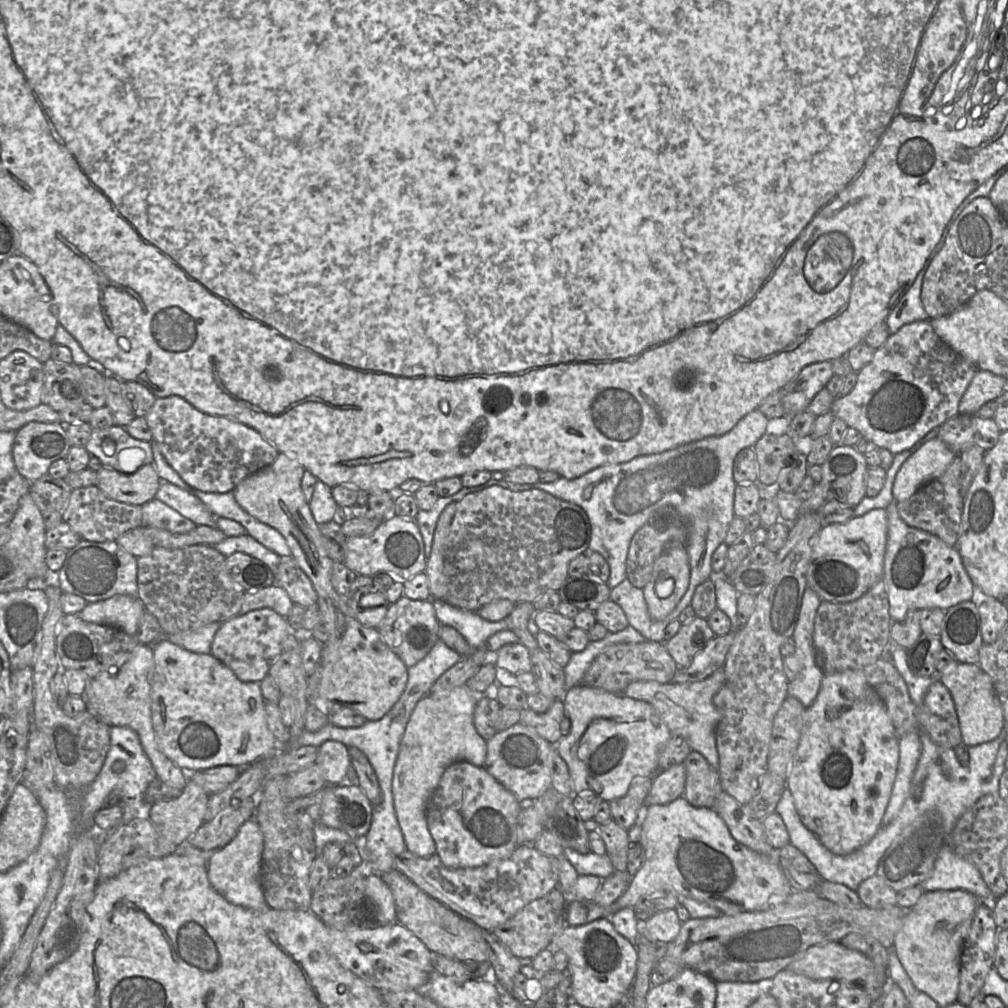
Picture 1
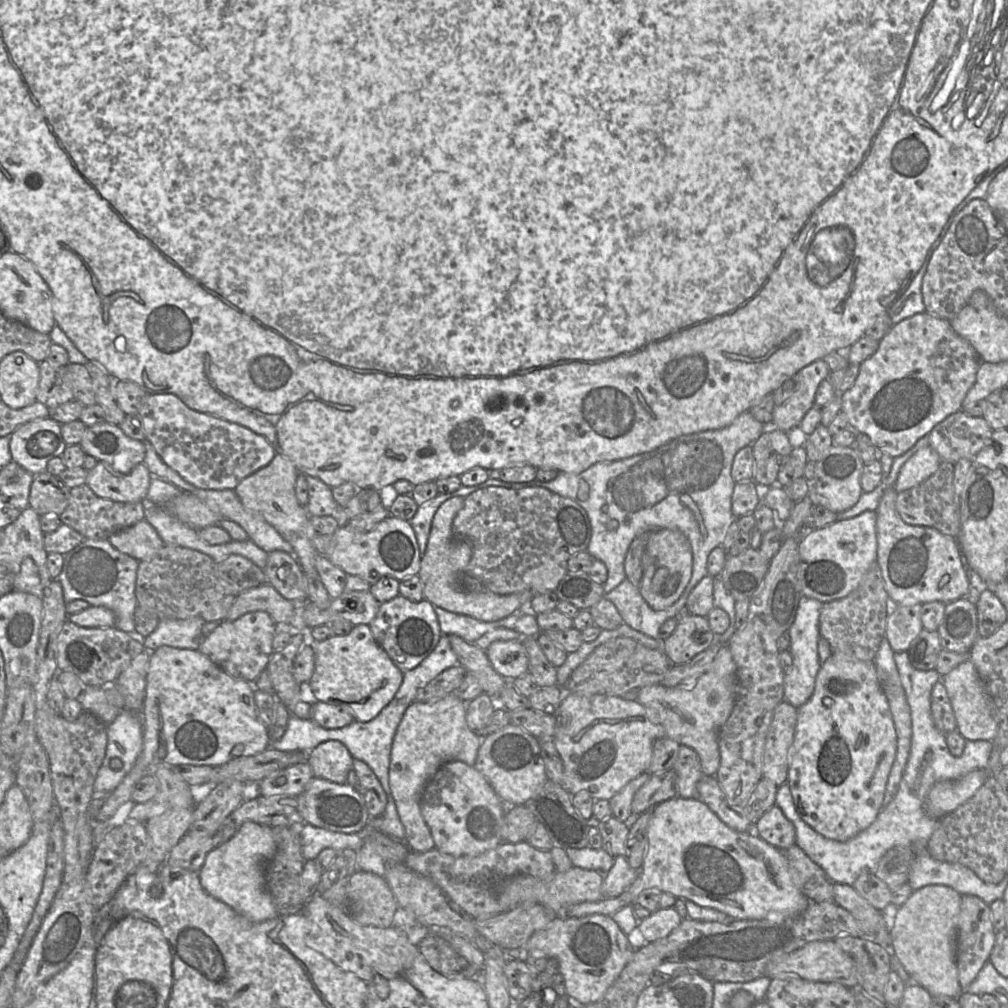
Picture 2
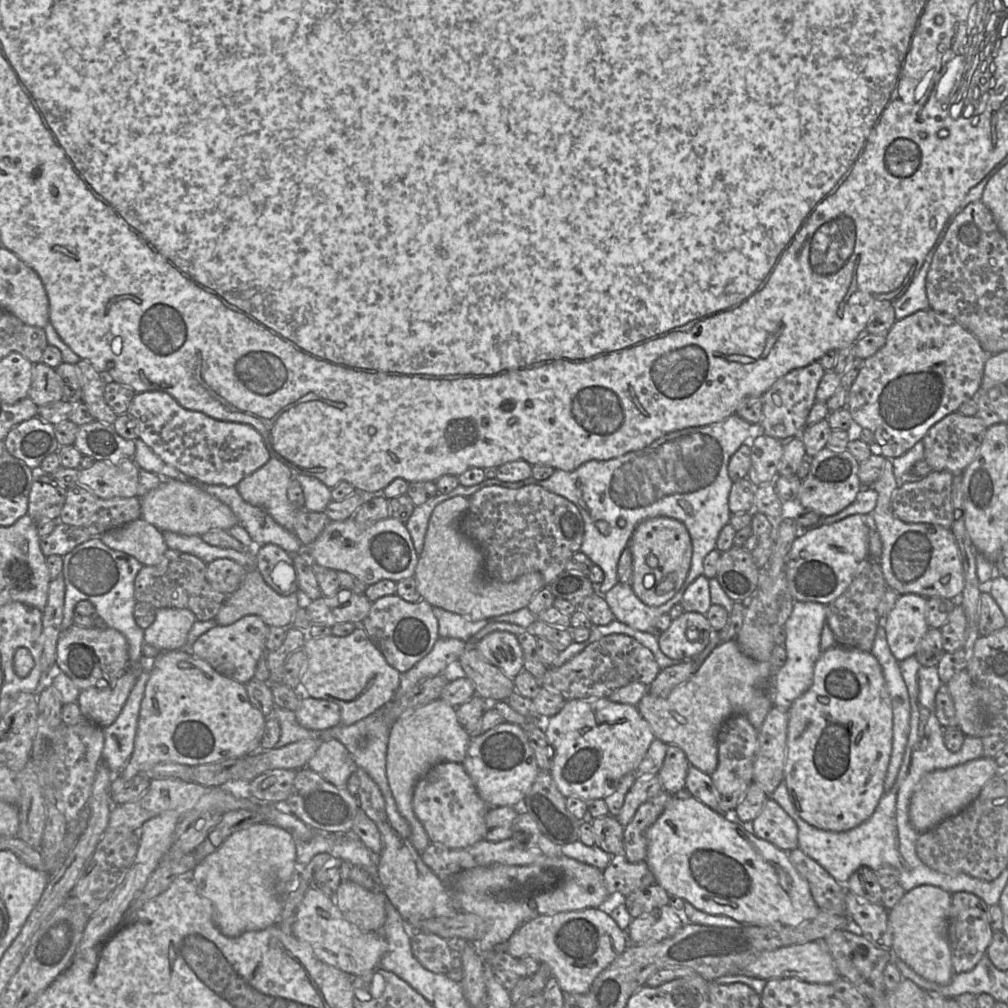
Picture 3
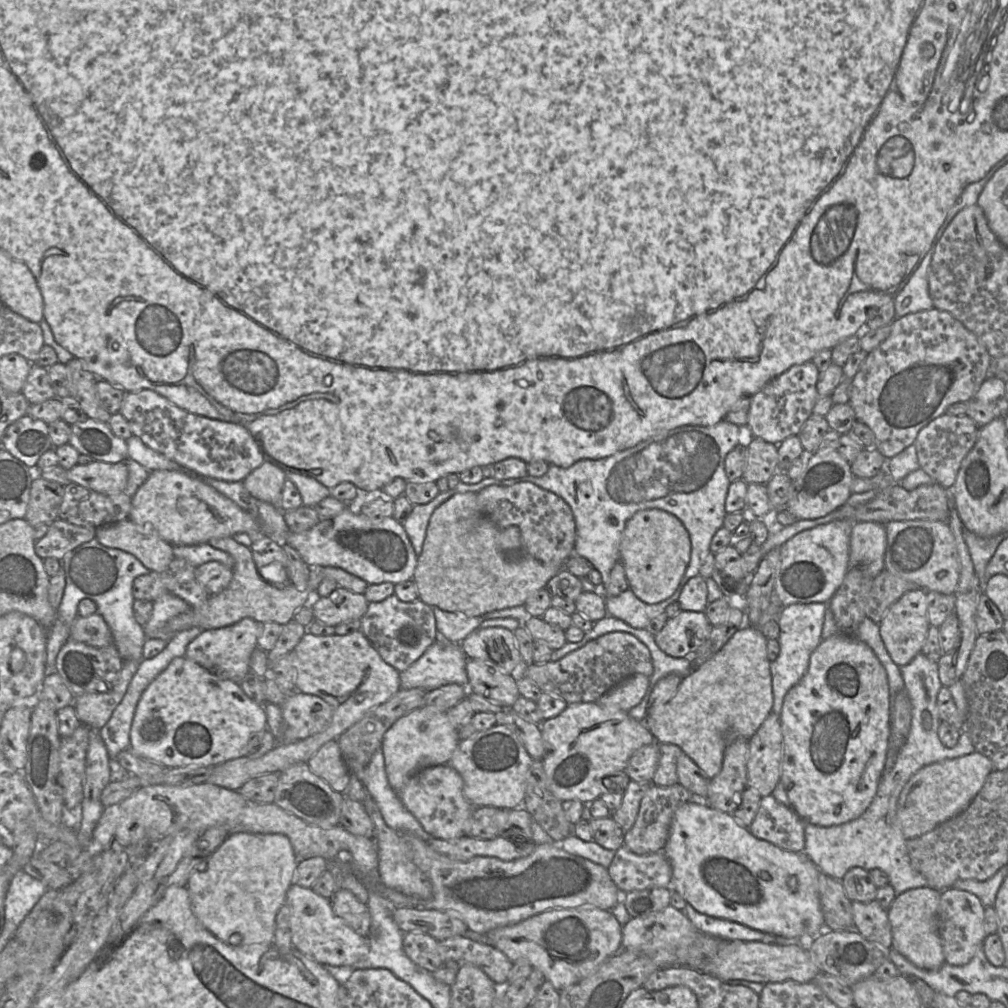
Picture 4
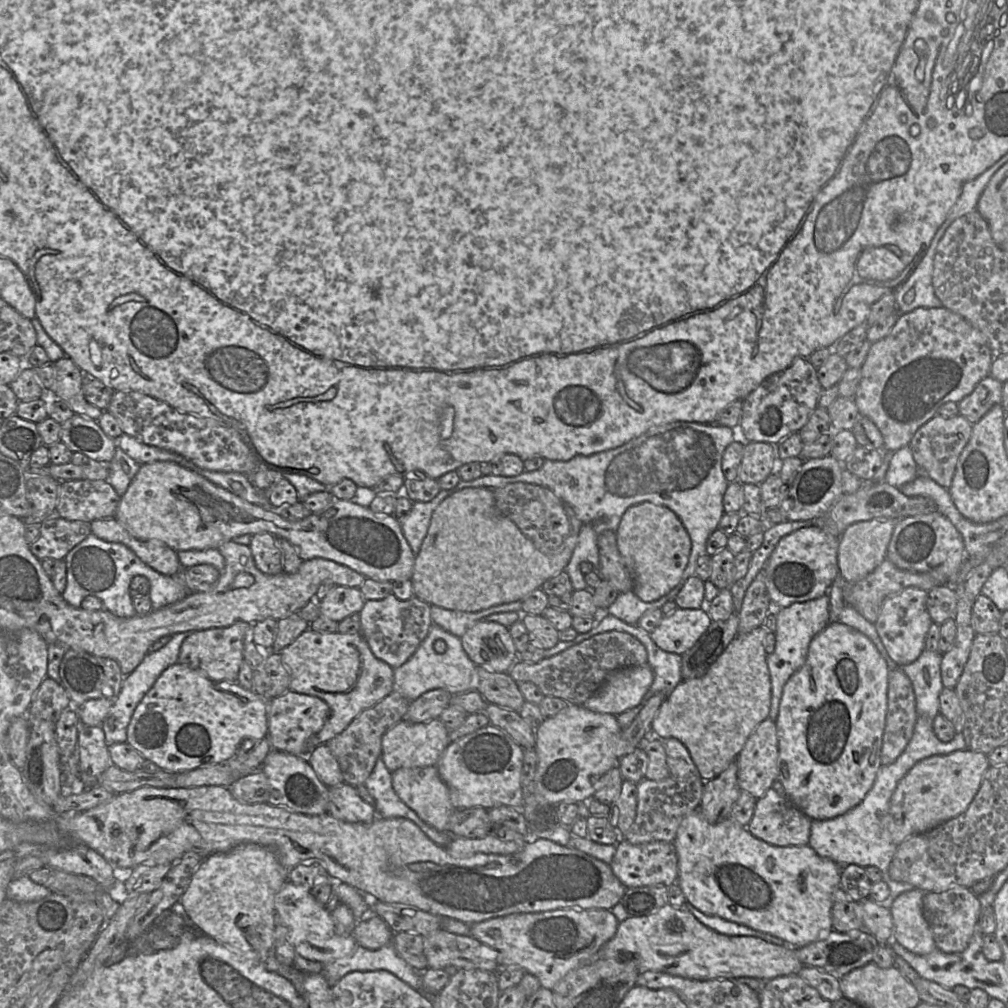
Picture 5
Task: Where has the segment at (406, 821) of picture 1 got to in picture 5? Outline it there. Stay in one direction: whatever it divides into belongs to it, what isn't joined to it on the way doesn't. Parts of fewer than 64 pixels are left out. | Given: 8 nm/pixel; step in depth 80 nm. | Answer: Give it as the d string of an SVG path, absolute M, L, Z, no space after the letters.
M402 719L383 735L381 758L390 773L400 768L435 766L450 743L449 731L440 719L424 723Z

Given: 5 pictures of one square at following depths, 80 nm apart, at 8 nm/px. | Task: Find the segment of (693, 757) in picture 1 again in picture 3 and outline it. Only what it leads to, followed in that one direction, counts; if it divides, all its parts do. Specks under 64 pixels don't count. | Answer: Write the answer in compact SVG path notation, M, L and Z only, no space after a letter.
M668 745L663 765L658 772L663 789L673 796L683 796L689 766L683 750L676 745Z

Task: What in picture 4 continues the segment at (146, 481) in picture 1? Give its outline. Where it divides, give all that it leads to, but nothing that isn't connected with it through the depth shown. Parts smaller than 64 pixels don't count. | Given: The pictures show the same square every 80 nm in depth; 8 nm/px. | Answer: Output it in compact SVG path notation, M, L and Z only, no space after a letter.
M93 461L88 465L76 464L67 471L70 482L103 494L123 492L128 479L128 468L125 462Z

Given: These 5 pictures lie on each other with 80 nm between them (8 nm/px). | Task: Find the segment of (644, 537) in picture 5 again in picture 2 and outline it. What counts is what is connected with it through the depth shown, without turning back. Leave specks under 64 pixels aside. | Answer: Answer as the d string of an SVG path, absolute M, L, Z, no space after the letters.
M677 529L651 531L642 557L643 576L639 591L654 610L664 610L675 603L692 576L692 548L684 533Z

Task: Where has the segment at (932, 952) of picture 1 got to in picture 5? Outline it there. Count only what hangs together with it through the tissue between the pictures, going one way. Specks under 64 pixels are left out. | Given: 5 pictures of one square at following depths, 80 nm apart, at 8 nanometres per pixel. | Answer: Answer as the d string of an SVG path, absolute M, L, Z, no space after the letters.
M919 888L902 892L887 903L893 919L893 940L907 950L926 955L937 948L932 930L923 915L925 891Z

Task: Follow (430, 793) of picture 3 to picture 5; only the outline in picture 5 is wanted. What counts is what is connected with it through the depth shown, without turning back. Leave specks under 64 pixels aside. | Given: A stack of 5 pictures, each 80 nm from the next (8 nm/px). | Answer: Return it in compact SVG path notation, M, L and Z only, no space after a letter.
M436 766L400 768L391 773L391 779L395 793L422 821L439 832L448 832L449 819L455 809Z

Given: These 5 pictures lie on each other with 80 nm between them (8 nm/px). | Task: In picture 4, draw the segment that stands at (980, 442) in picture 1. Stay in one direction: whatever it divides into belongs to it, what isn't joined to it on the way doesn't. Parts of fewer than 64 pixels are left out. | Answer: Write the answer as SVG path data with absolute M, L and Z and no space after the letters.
M944 414L923 427L913 443L916 448L919 466L936 483L945 489L951 488L961 463L976 443L979 426L967 415Z

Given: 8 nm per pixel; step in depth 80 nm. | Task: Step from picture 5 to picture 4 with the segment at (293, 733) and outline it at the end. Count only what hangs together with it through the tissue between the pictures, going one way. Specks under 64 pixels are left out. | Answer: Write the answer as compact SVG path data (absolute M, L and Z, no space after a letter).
M300 691L290 694L280 707L284 721L282 743L294 743L324 731L333 716L329 703Z

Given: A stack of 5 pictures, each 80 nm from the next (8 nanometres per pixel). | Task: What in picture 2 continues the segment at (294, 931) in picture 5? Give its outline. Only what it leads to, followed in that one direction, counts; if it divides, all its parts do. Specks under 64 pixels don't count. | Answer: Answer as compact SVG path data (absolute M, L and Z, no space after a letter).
M318 893L309 899L300 913L303 913L310 921L310 929L306 936L306 943L342 970L354 973L364 982L371 981L375 976L382 976L386 979L403 977L405 971L411 967L415 957L420 954L417 944L410 942L409 934L403 927L394 925L380 928L361 925L357 923L344 908L331 904Z

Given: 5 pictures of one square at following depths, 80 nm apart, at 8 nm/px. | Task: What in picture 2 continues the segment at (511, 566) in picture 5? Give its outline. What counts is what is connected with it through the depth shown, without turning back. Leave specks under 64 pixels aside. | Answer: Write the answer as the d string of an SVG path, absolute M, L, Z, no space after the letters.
M454 497L437 509L431 524L426 550L421 556L418 577L422 582L423 596L431 602L452 613L473 617L484 622L501 620L517 610L529 606L534 593L530 590L508 595L499 595L488 590L467 590L462 586L462 576L468 566L472 549L466 542L456 540L452 533L452 523L458 511L464 505L463 497Z

